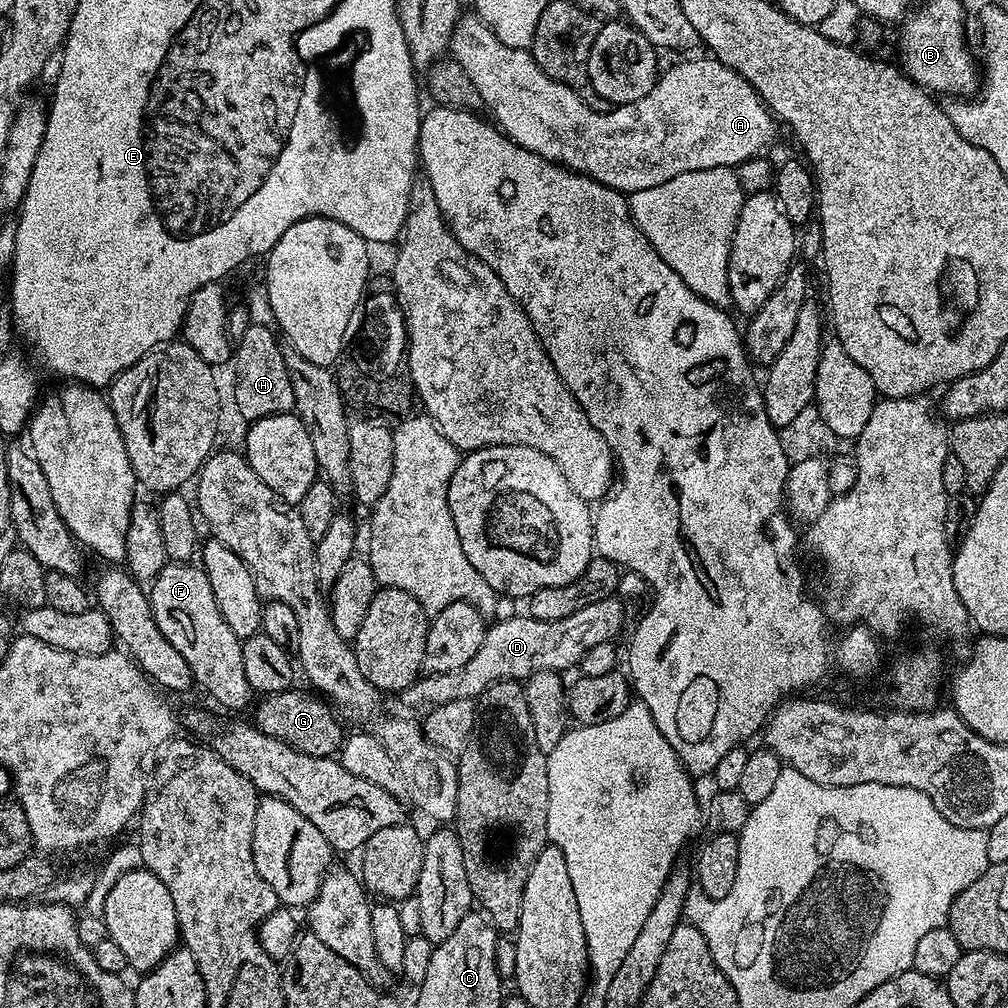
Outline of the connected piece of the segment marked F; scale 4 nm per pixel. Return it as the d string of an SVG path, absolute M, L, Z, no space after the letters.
M169 562L151 581L148 604L152 607L152 617L166 642L186 658L197 685L201 684L224 708L244 708L253 703L254 693L242 670L241 637L226 626L210 578L203 567L194 565Z

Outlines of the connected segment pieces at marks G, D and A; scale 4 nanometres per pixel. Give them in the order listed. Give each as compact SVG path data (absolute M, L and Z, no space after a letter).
M274 692L263 697L260 705L257 703L255 727L261 733L273 736L284 744L289 744L289 749L301 752L307 756L317 758L332 758L340 751L346 735L345 729L340 729L336 721L333 705L327 699L308 692Z
M620 598L594 602L590 606L585 606L583 610L578 610L570 614L570 618L558 618L558 622L542 622L534 619L533 616L521 614L512 616L509 620L500 620L496 625L489 627L482 638L482 646L478 646L478 654L466 662L457 672L433 672L421 675L419 680L402 693L399 693L398 700L404 708L424 708L434 709L442 706L446 702L455 700L476 700L492 684L500 680L523 681L532 675L533 672L550 672L553 670L565 670L572 668L591 648L596 648L599 644L604 644L607 640L612 640L620 632L620 627L624 624L624 604Z
M467 16L456 23L450 56L460 63L466 78L474 82L481 105L492 111L491 119L500 131L515 144L602 182L615 192L631 194L650 186L660 186L662 182L690 170L736 168L747 160L759 157L763 153L760 151L770 147L776 136L778 124L768 105L760 99L750 81L721 60L684 60L665 72L663 69L650 94L638 98L636 104L617 104L604 113L600 112L604 110L588 106L575 87L546 75L529 49L506 46L479 16Z

